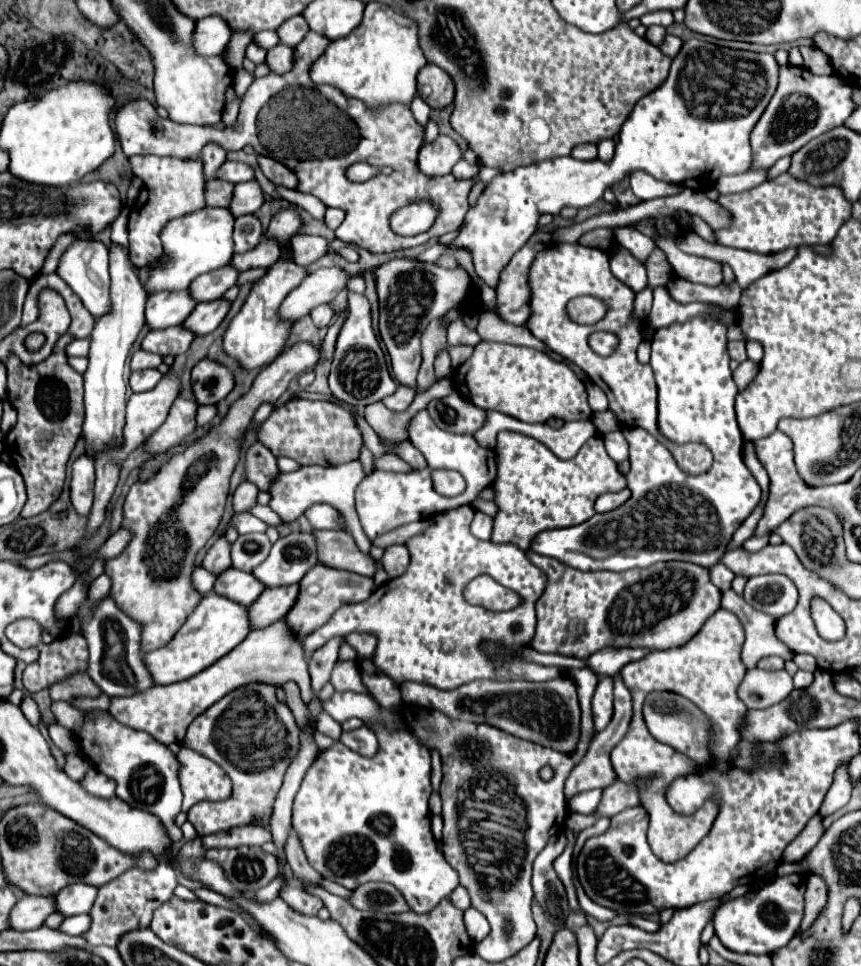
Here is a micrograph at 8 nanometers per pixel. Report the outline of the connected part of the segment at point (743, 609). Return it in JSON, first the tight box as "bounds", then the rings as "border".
{"bounds":[721,576,793,668],"border":[[[735,576],[732,589],[721,594],[721,607],[731,610],[739,616],[745,631],[745,646],[743,646],[743,664],[747,668],[755,668],[757,660],[763,656],[781,656],[783,660],[791,660],[793,652],[775,638],[775,618],[765,616],[763,612],[751,608],[739,594],[743,592],[747,578]]]}

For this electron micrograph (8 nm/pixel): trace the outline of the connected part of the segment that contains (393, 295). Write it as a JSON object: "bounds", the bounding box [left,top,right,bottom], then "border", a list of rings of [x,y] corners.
{"bounds":[377,258,471,386],"border":[[[395,258],[383,264],[377,272],[379,292],[379,334],[391,356],[391,372],[399,384],[415,386],[417,370],[421,366],[421,336],[429,322],[443,316],[447,310],[459,306],[469,294],[471,278],[465,268],[443,268],[435,262],[421,262],[411,258]]]}

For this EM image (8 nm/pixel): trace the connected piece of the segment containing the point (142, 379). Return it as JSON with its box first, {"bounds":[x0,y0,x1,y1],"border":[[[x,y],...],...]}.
{"bounds":[131,368,163,392],"border":[[[157,368],[143,370],[143,372],[133,372],[133,374],[131,374],[131,390],[133,390],[133,392],[153,390],[153,388],[159,384],[161,378],[163,378],[163,374],[161,374]]]}

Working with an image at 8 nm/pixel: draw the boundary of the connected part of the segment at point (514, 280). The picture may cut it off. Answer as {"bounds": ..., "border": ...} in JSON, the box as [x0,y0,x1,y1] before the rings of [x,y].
{"bounds":[493,232,553,326],"border":[[[535,232],[527,244],[509,260],[509,264],[501,270],[497,284],[497,304],[493,312],[509,324],[523,326],[529,318],[529,286],[527,272],[535,258],[535,254],[547,244],[553,244],[551,232]]]}

